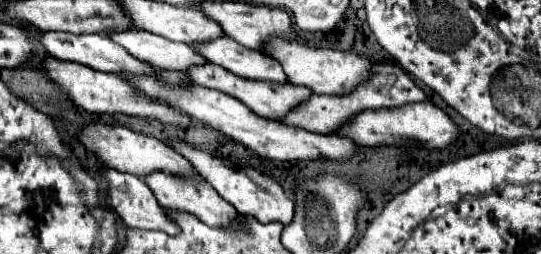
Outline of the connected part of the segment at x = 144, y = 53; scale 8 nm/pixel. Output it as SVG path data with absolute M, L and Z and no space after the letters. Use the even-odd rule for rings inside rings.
M127 30L127 32L113 32L109 34L109 38L121 44L131 56L139 58L141 62L149 62L157 68L187 70L197 64L207 64L207 60L201 58L201 54L195 54L191 46L181 42L171 42L151 32Z

